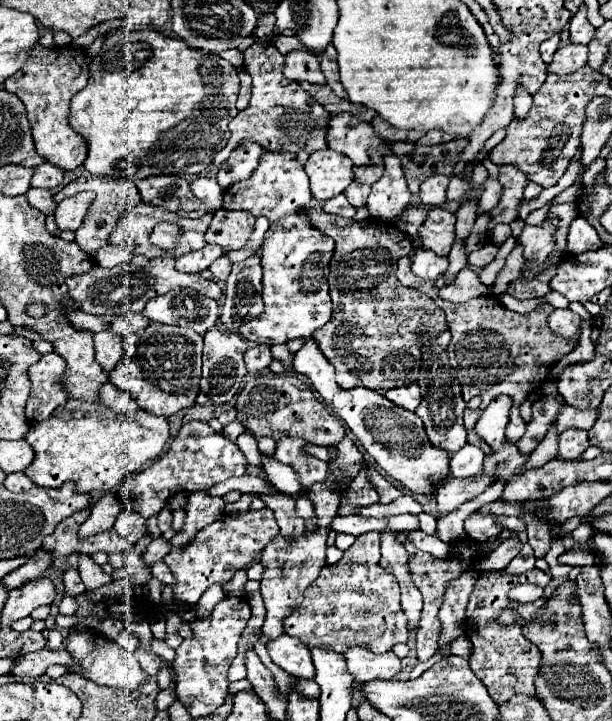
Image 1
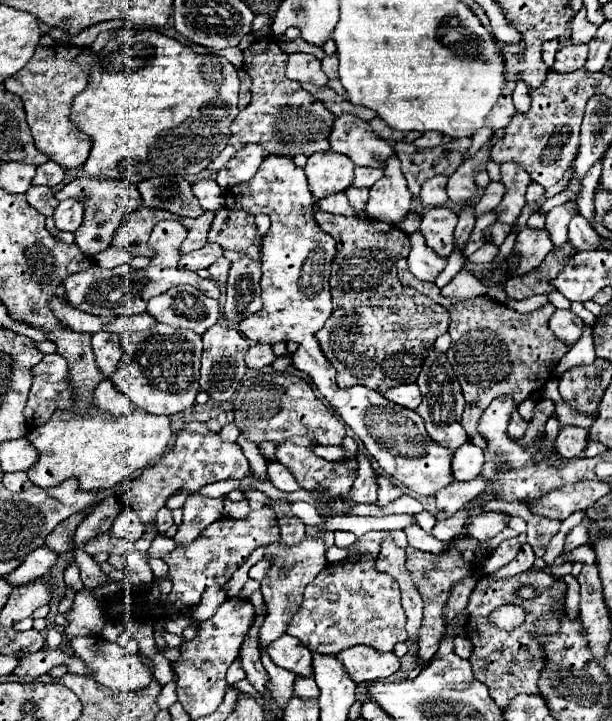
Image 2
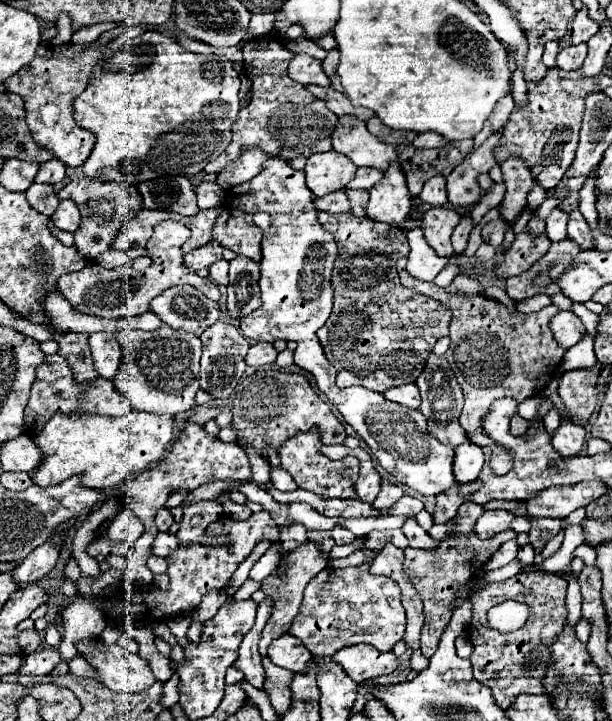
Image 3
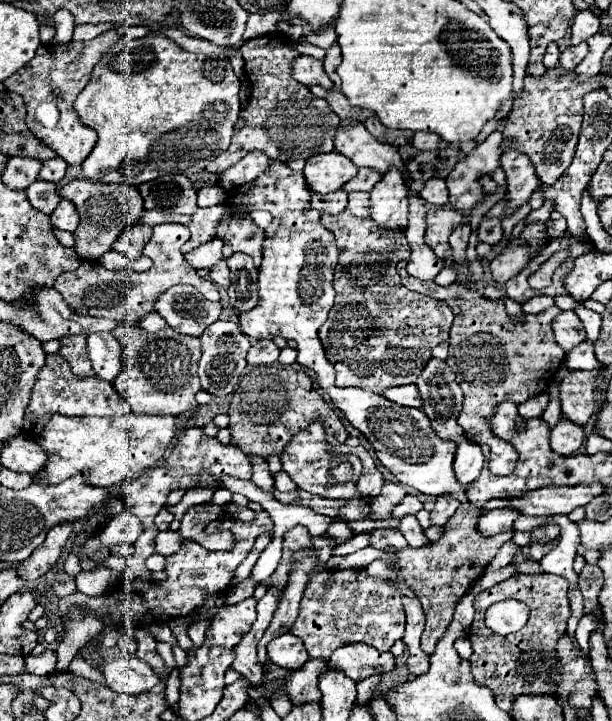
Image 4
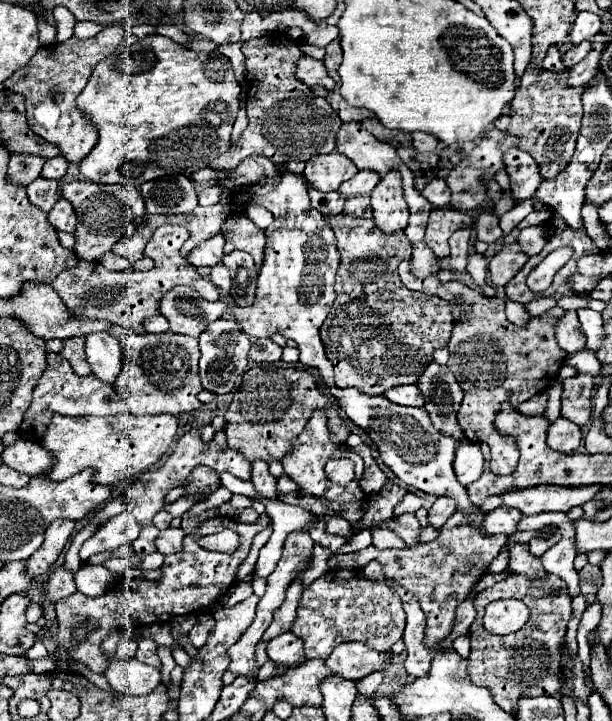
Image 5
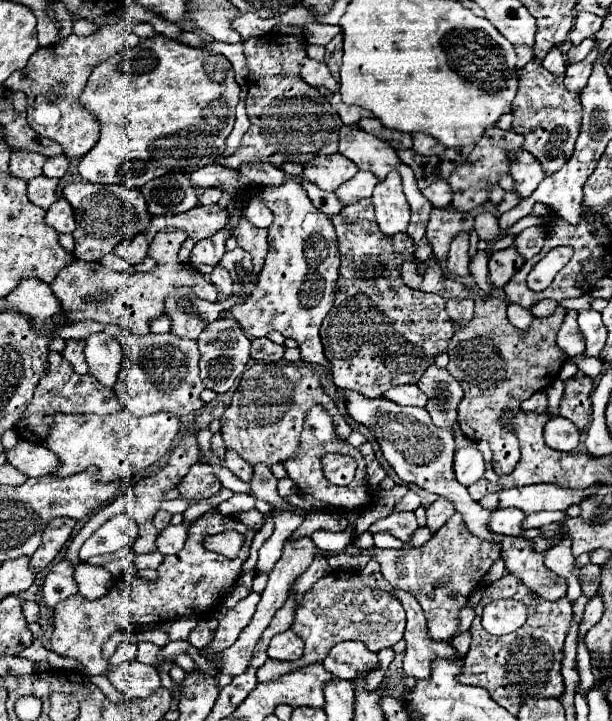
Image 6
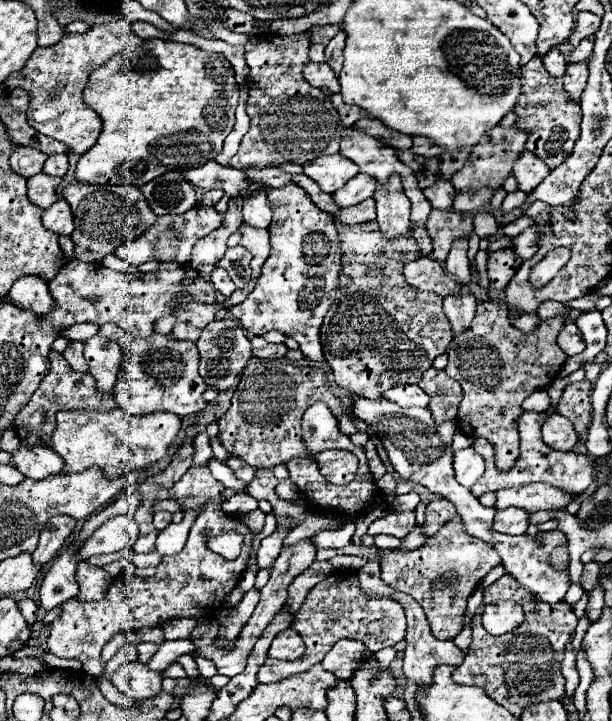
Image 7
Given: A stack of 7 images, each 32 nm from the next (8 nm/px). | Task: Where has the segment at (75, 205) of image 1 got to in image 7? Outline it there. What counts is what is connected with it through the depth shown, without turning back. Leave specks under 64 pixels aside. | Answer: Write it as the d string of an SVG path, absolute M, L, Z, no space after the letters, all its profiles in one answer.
M66 200L54 202L42 216L44 226L48 226L56 234L72 234L74 232L74 222L72 222L72 210Z

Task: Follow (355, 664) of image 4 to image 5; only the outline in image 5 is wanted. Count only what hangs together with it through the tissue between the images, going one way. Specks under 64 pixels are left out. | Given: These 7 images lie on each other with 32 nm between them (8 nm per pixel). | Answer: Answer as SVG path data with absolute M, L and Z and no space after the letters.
M344 642L326 660L328 670L350 680L362 680L372 672L388 670L388 654L380 654L360 642Z

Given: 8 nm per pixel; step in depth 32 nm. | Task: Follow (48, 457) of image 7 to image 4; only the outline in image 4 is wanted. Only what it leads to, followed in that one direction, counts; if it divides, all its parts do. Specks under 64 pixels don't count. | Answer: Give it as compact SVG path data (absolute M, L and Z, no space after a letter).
M20 434L4 442L4 448L2 448L2 466L4 468L14 470L14 472L36 474L44 464L46 464L46 454L34 440L28 440L26 436Z

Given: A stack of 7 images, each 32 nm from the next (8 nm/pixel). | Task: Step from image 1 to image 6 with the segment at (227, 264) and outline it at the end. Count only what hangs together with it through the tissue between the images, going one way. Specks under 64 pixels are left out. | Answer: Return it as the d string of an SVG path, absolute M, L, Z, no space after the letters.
M220 264L214 266L210 278L212 278L212 284L218 288L218 292L232 294L232 278L230 278L230 274L228 274L228 270L224 266L220 266Z

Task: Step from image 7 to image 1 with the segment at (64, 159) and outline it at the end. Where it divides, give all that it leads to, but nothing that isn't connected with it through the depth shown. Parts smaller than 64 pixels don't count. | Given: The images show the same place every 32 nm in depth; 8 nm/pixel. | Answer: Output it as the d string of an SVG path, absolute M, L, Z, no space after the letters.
M44 162L44 164L40 164L38 168L34 168L34 176L32 176L32 186L36 186L36 188L48 188L48 190L52 190L52 188L56 188L56 186L60 186L60 182L62 182L62 170L60 168L54 168L52 164L48 164L48 162Z

